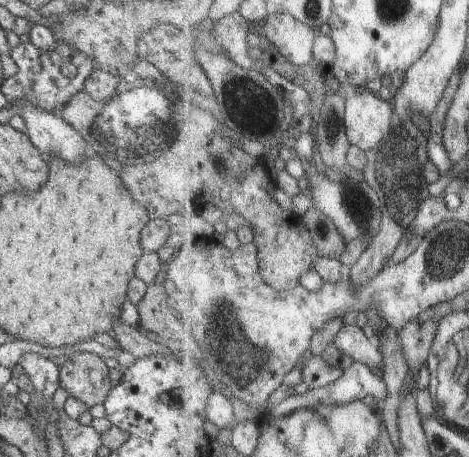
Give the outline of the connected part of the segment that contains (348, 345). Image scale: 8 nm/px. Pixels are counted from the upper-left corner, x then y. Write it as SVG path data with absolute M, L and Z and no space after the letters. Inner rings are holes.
M346 324L334 344L358 362L369 364L372 368L378 366L384 369L385 354L382 350L382 338L379 336L368 338L364 328L360 328L357 324Z

